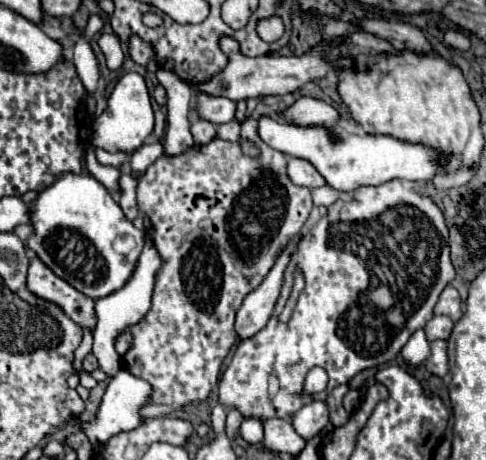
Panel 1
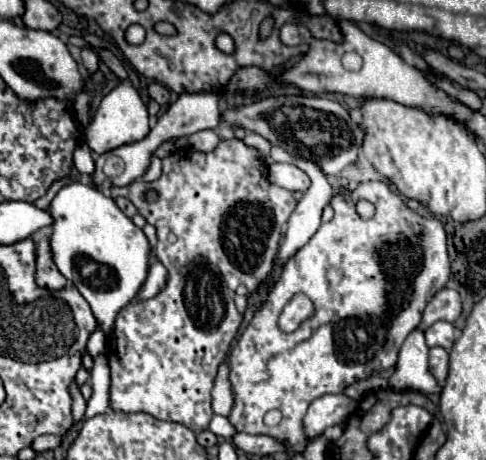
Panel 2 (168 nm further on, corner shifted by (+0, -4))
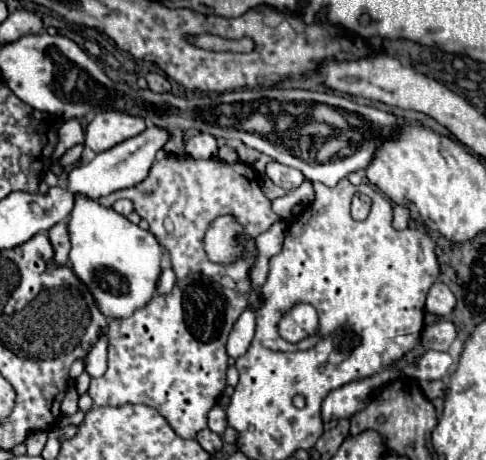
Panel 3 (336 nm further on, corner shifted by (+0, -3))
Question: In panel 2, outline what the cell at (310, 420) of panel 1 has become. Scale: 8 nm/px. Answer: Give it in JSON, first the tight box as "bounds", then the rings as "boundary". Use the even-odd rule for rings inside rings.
{"bounds":[305,393,357,439],"boundary":[[[333,393],[333,395],[323,395],[315,399],[305,415],[305,433],[309,439],[319,437],[327,427],[331,425],[345,425],[349,415],[353,413],[357,401],[343,395],[343,393]]]}

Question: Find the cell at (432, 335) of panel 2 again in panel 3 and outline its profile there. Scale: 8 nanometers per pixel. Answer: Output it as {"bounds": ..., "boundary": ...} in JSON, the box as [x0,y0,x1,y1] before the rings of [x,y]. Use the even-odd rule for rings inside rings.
{"bounds":[421,320,457,352],"boundary":[[[439,320],[435,324],[425,326],[423,334],[421,334],[421,344],[425,350],[443,350],[447,352],[449,344],[457,338],[457,330],[453,326],[453,322],[449,320]]]}

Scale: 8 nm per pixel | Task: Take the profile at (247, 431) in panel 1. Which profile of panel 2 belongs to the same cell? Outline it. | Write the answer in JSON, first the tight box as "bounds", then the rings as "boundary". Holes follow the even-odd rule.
{"bounds":[209,415,235,439],"boundary":[[[213,415],[209,429],[219,437],[219,439],[231,439],[235,435],[235,427],[231,427],[231,423],[227,421],[227,417],[221,415]]]}

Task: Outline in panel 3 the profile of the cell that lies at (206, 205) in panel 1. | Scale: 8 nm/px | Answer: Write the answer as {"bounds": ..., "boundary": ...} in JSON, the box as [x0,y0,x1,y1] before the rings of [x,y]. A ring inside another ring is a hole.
{"bounds":[89,154,279,438],"boundary":[[[167,154],[163,160],[155,162],[149,170],[149,176],[139,182],[133,188],[117,190],[109,196],[99,198],[97,202],[103,206],[111,206],[119,198],[129,198],[135,204],[135,212],[149,222],[149,228],[153,236],[159,240],[159,244],[167,250],[171,268],[177,276],[177,284],[169,294],[153,296],[143,308],[139,308],[129,318],[109,320],[109,366],[107,372],[101,378],[93,378],[89,386],[89,396],[97,406],[125,406],[125,404],[145,404],[155,408],[169,426],[181,436],[181,438],[195,438],[201,430],[207,428],[207,414],[217,404],[221,392],[227,386],[225,374],[227,374],[227,352],[225,342],[227,336],[239,318],[235,308],[231,306],[223,286],[221,278],[231,276],[239,288],[251,288],[249,270],[257,262],[257,244],[255,238],[263,232],[267,232],[275,222],[279,222],[279,216],[271,208],[271,200],[263,194],[257,174],[251,166],[233,162],[227,164],[219,158],[209,160],[195,160],[189,154]],[[219,216],[233,216],[241,226],[241,238],[243,238],[243,252],[237,256],[231,264],[213,264],[207,258],[205,252],[205,232],[211,226],[211,222]],[[165,220],[173,222],[173,232],[167,232]]]}

